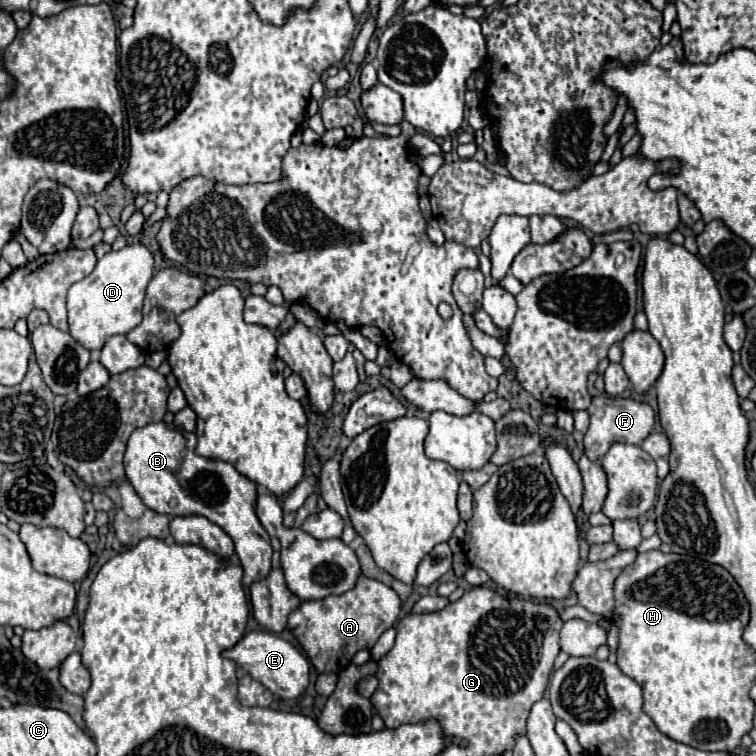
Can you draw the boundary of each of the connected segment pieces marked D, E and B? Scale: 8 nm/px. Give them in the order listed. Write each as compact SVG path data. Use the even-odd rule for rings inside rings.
M142 243L126 245L98 259L94 271L68 289L70 335L86 349L102 349L112 335L126 335L142 321L146 285L154 273L154 257Z
M250 631L246 633L234 649L226 651L224 657L236 661L242 669L246 669L256 681L260 681L266 689L270 689L280 699L296 699L300 697L310 685L310 663L306 655L296 649L286 639L268 633L268 631Z
M164 421L160 423L148 423L144 427L138 427L126 445L124 453L124 471L126 479L132 483L136 495L142 499L146 507L150 507L156 513L164 515L204 515L212 523L220 525L234 541L234 551L244 567L244 585L250 587L252 583L266 579L272 569L272 545L270 535L260 525L254 503L256 503L256 483L240 475L230 463L204 459L196 455L196 435L188 431L178 431L174 425L168 425ZM176 499L176 507L170 507L170 501Z

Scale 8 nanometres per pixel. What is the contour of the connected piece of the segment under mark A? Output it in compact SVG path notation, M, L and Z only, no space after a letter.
M360 575L356 587L342 595L320 601L304 601L288 619L288 629L296 635L318 673L344 669L358 649L370 649L376 639L394 625L400 613L398 595L380 581Z

